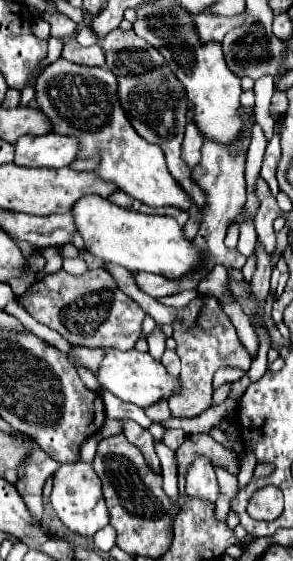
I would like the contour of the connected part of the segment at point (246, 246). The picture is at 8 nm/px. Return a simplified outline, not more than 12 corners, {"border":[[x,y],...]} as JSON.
{"border":[[252,218],[240,222],[238,252],[250,256],[256,244]]}

